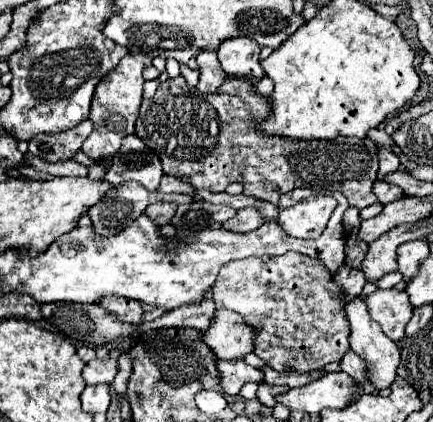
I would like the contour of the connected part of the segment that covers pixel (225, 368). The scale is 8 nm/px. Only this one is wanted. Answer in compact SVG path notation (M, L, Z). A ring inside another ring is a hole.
M216 359L216 369L220 373L220 385L228 395L238 395L242 385L248 381L260 383L260 369L246 365L242 359L234 359L234 361Z

